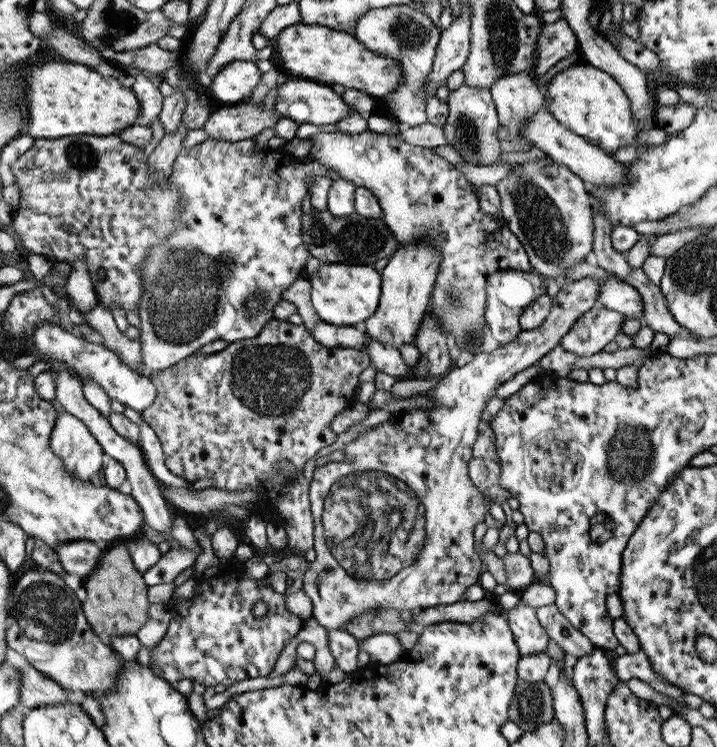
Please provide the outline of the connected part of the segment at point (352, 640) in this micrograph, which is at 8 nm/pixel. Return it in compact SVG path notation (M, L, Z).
M342 628L328 631L328 648L336 661L336 667L342 672L356 672L359 642L354 635L348 634Z

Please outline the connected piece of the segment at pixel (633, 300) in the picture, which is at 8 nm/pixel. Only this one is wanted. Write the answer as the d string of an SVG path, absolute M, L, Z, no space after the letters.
M618 276L602 281L597 302L597 306L622 313L628 319L642 319L644 314L644 302L638 289Z

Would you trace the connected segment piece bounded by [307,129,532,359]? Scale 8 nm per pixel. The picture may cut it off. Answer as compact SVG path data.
M369 129L361 133L347 133L342 131L321 132L307 138L310 146L309 155L314 156L320 164L334 171L339 177L350 180L357 187L366 187L370 190L380 207L382 207L382 218L386 221L388 229L396 237L398 246L408 245L414 241L426 241L434 239L442 247L442 262L440 272L436 276L436 284L432 290L429 312L438 319L446 336L452 334L463 356L470 358L476 354L474 350L474 339L480 337L484 340L487 332L486 320L486 277L496 270L521 270L530 271L530 261L526 249L518 240L518 237L508 228L502 218L486 214L479 204L475 186L468 183L466 178L448 160L438 155L433 149L425 149L412 146L402 141L399 135L388 135L372 132Z

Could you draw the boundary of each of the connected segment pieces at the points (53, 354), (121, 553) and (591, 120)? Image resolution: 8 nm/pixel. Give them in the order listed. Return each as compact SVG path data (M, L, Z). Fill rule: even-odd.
M44 321L34 329L33 341L40 350L48 356L51 362L59 360L65 362L66 367L81 381L96 381L104 389L111 401L119 401L126 408L142 413L157 398L157 391L151 378L131 370L119 358L116 352L106 348L102 342L92 342L82 337L77 337L74 332L66 330L60 325Z
M126 542L107 549L100 557L100 562L92 574L85 580L87 591L86 601L83 603L84 613L89 619L94 633L102 640L109 640L114 635L136 634L146 622L149 601L149 588L143 573L138 571Z
M584 62L559 71L548 85L542 86L543 107L568 130L583 136L588 142L600 147L609 155L620 147L636 142L639 123L633 116L631 102L616 79L606 71Z

